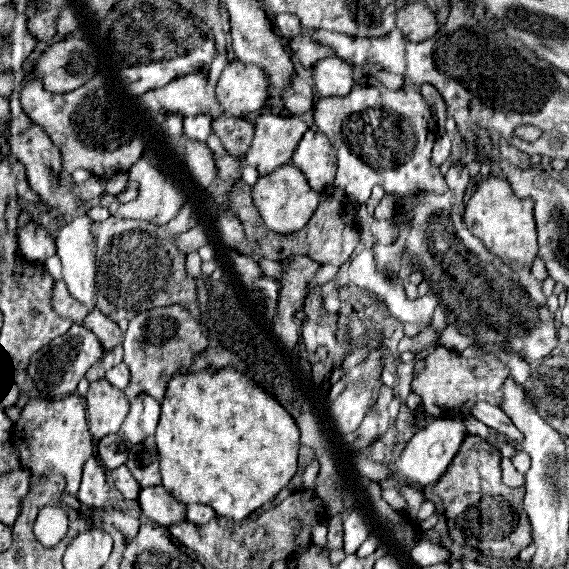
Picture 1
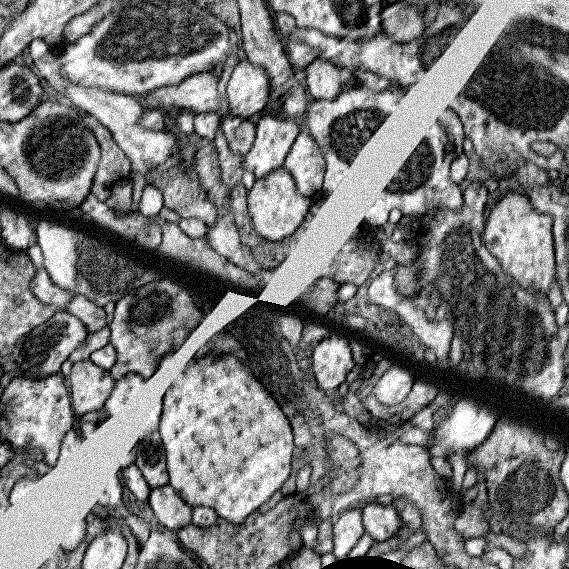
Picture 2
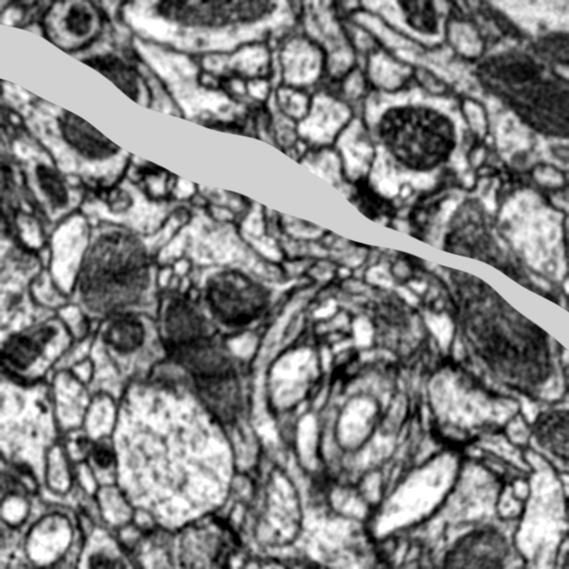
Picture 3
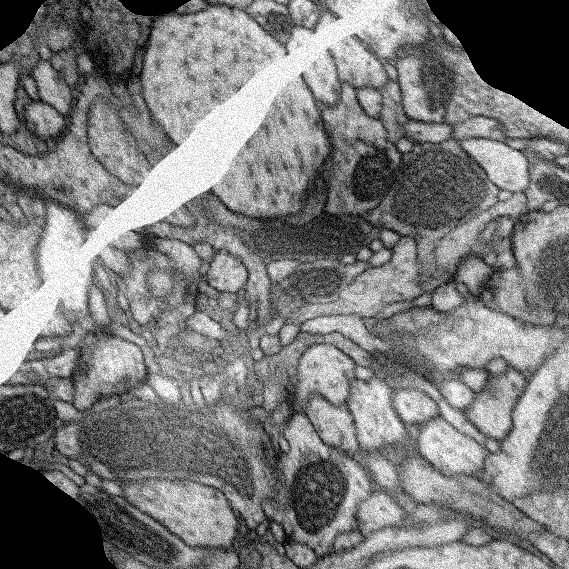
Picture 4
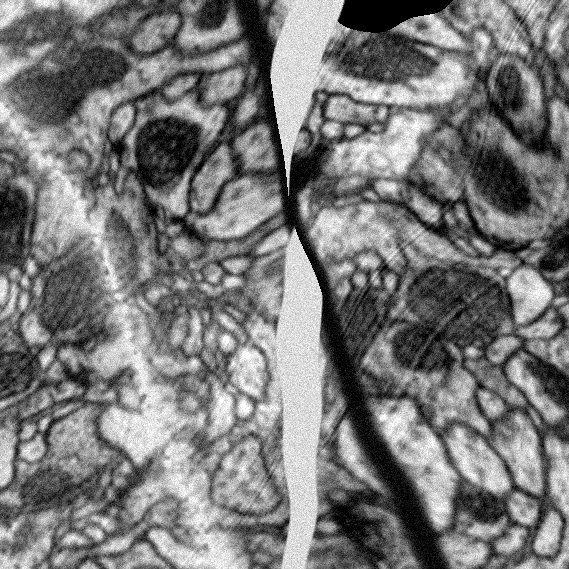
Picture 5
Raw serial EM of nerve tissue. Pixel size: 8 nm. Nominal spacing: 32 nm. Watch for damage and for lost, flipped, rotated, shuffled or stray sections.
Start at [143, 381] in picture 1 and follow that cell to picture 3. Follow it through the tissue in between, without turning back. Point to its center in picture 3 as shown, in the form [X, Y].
[121, 348]

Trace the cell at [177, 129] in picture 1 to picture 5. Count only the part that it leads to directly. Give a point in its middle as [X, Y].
[353, 130]

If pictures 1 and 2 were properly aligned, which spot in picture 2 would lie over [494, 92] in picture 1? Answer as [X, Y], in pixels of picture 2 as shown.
[509, 109]

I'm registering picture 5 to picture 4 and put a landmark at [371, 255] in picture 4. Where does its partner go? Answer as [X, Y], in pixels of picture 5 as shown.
[365, 272]

